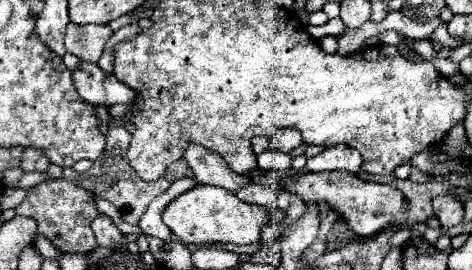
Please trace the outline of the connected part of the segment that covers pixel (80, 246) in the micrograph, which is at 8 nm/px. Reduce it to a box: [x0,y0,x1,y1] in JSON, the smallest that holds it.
[16,178,100,252]

